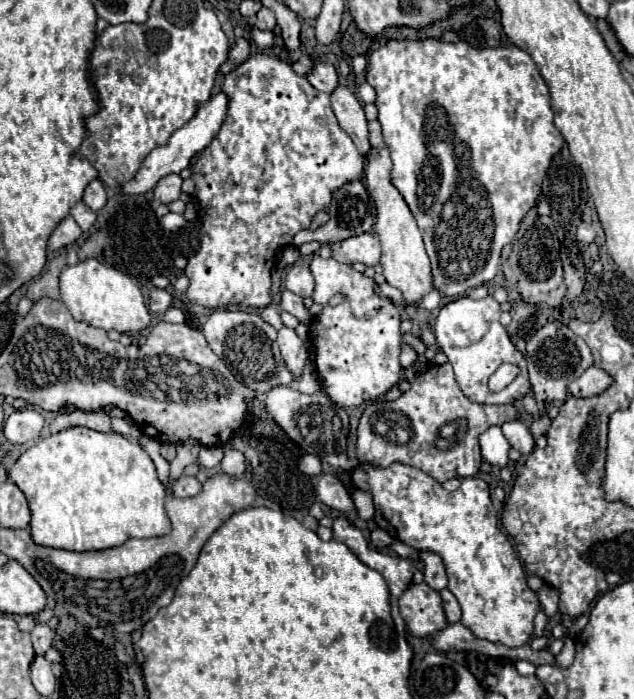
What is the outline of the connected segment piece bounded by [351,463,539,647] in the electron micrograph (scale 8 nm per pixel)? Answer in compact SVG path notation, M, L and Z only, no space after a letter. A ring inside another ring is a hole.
M359 463L351 477L357 489L373 495L375 523L381 529L417 551L433 551L443 559L449 591L463 609L461 623L465 627L481 639L509 647L531 641L539 599L527 587L523 565L497 525L489 485L483 479L465 477L459 489L451 493L439 481L403 463L389 467Z

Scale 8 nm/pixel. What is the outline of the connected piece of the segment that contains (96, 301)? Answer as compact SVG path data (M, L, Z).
M85 259L75 265L65 265L63 271L59 273L59 287L61 287L61 301L71 311L71 315L79 321L91 323L93 327L137 335L151 323L145 299L139 287L131 281L131 277L117 271L115 267L99 263L97 259Z

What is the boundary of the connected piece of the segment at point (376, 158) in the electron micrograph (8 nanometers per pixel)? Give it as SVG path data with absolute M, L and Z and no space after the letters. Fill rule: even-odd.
M369 121L369 143L375 149L375 153L367 155L365 185L367 185L367 191L373 197L375 207L377 207L375 233L379 235L379 241L381 241L381 267L383 267L383 275L385 275L389 285L401 289L403 299L409 305L417 307L421 297L425 297L433 289L431 263L429 263L429 257L425 253L421 229L417 227L417 223L415 223L415 219L413 219L405 199L399 195L399 191L395 191L395 187L391 187L391 179L389 179L391 157L389 157L389 151L385 147L385 143L383 143L379 121Z

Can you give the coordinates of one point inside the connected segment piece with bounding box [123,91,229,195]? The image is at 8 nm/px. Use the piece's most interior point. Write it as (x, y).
(195, 135)

